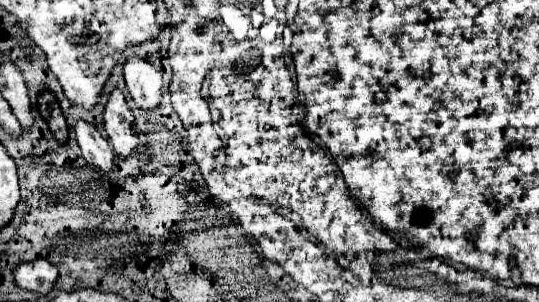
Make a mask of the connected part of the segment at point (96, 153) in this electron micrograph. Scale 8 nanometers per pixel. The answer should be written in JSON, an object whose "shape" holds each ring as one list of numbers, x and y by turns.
{"shape":[[77,120,73,130,75,130,77,144,83,152,83,158,89,164,99,166,101,170,109,172,113,166,113,158,115,158,113,146,99,134,99,130,93,124,89,124,85,120]]}

